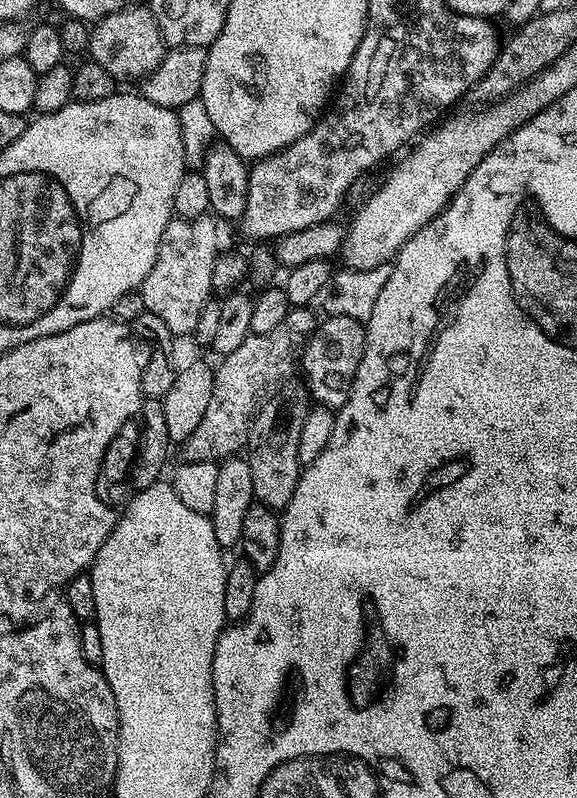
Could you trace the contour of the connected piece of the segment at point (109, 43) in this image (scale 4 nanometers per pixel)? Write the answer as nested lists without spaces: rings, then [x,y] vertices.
[[[133,6],[123,8],[114,14],[104,16],[101,20],[95,21],[91,25],[92,33],[88,36],[88,52],[91,63],[102,66],[102,70],[106,70],[106,74],[115,76],[117,81],[132,80],[143,78],[150,75],[157,66],[164,60],[166,45],[164,35],[158,30],[158,22],[154,18],[154,14],[146,6]]]

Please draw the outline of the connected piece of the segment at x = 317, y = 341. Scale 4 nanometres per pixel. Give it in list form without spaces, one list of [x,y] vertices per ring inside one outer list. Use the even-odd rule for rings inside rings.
[[[325,315],[312,331],[304,347],[302,368],[304,364],[303,379],[306,381],[307,395],[317,405],[339,410],[346,402],[358,362],[362,362],[364,329],[365,325],[353,317]]]

